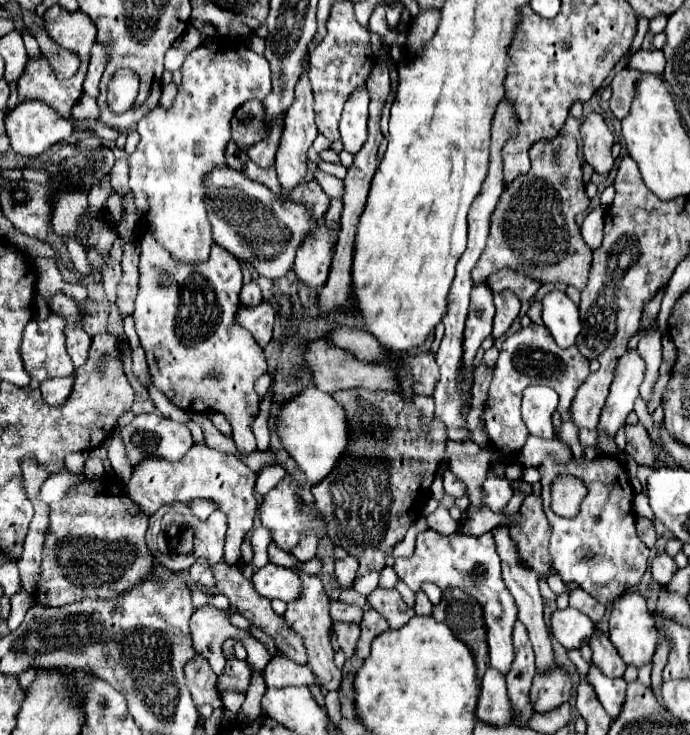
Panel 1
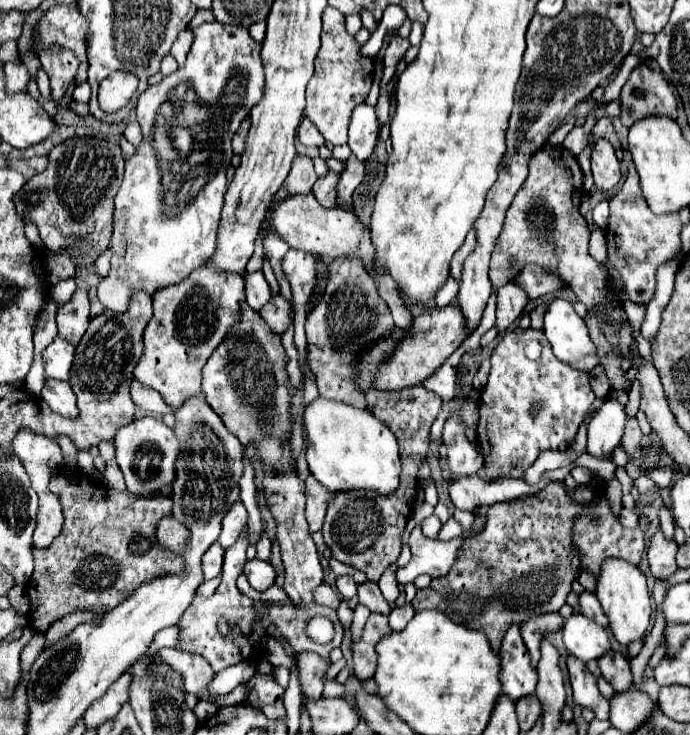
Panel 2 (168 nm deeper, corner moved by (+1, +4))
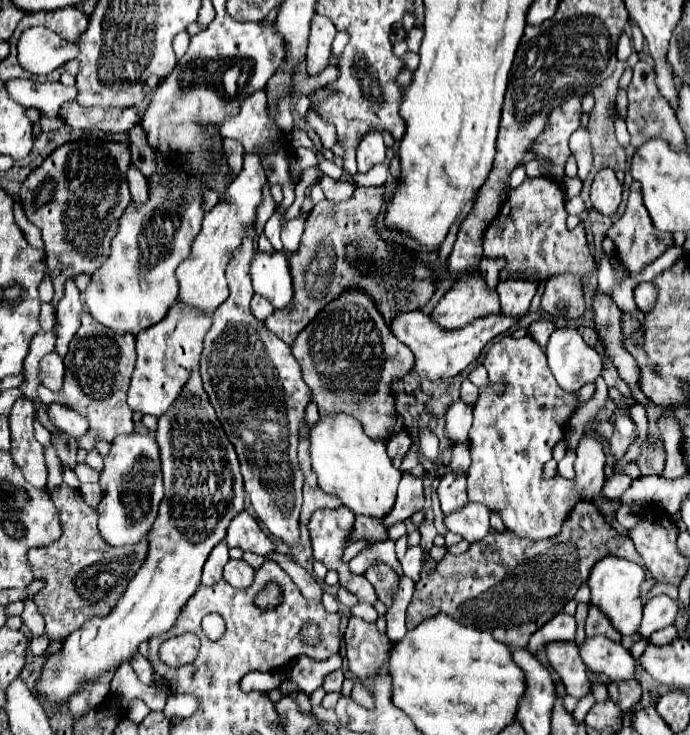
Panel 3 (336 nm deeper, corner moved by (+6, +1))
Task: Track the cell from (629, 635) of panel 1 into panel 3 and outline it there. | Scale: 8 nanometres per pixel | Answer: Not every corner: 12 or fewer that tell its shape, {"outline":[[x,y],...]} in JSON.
{"outline":[[616,555],[590,571],[590,603],[622,635],[642,619],[640,565]]}

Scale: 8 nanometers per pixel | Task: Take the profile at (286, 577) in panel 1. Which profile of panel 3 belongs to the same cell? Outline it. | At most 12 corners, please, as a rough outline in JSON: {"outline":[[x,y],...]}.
{"outline":[[230,559],[224,581],[236,589],[250,587],[254,569],[246,561]]}

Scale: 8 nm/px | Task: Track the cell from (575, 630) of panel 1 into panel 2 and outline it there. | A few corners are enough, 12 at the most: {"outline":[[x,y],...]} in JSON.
{"outline":[[573,612],[563,624],[563,644],[579,660],[597,660],[609,632]]}

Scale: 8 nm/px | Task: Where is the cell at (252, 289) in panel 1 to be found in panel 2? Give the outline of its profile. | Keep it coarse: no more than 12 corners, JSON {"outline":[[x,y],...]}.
{"outline":[[247,272],[247,304],[261,310],[271,298],[263,272]]}

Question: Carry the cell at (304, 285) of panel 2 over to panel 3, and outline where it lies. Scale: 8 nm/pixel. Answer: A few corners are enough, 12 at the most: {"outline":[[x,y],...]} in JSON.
{"outline":[[258,251],[250,263],[254,293],[276,309],[294,295],[284,253]]}

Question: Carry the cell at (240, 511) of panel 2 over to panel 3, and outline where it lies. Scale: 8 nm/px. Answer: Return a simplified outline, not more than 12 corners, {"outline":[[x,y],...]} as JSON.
{"outline":[[248,511],[232,519],[226,541],[258,555],[276,549]]}

